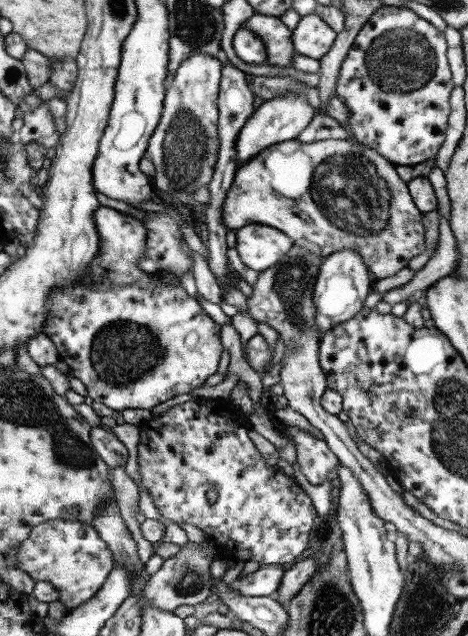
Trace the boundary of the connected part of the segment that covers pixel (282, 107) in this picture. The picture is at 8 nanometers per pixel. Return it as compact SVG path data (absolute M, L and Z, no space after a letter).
M289 93L287 96L282 95L275 99L263 100L237 132L234 143L234 157L236 157L237 166L270 145L295 139L314 115L315 109L306 102L306 95Z

